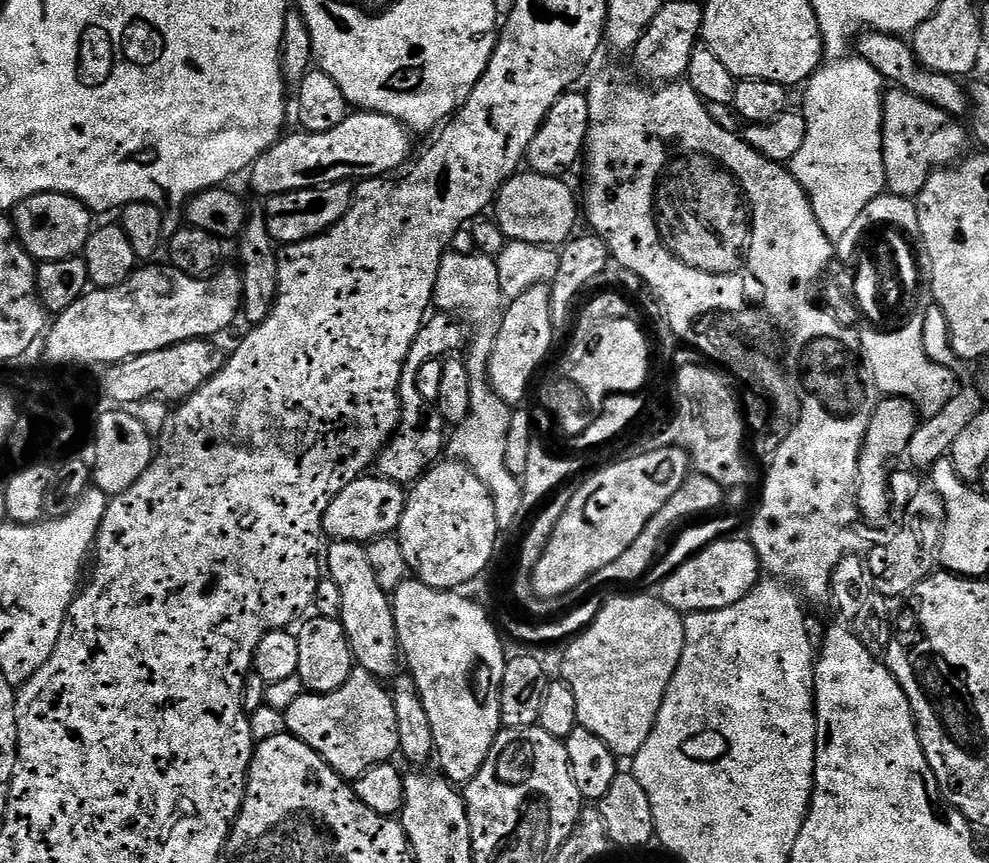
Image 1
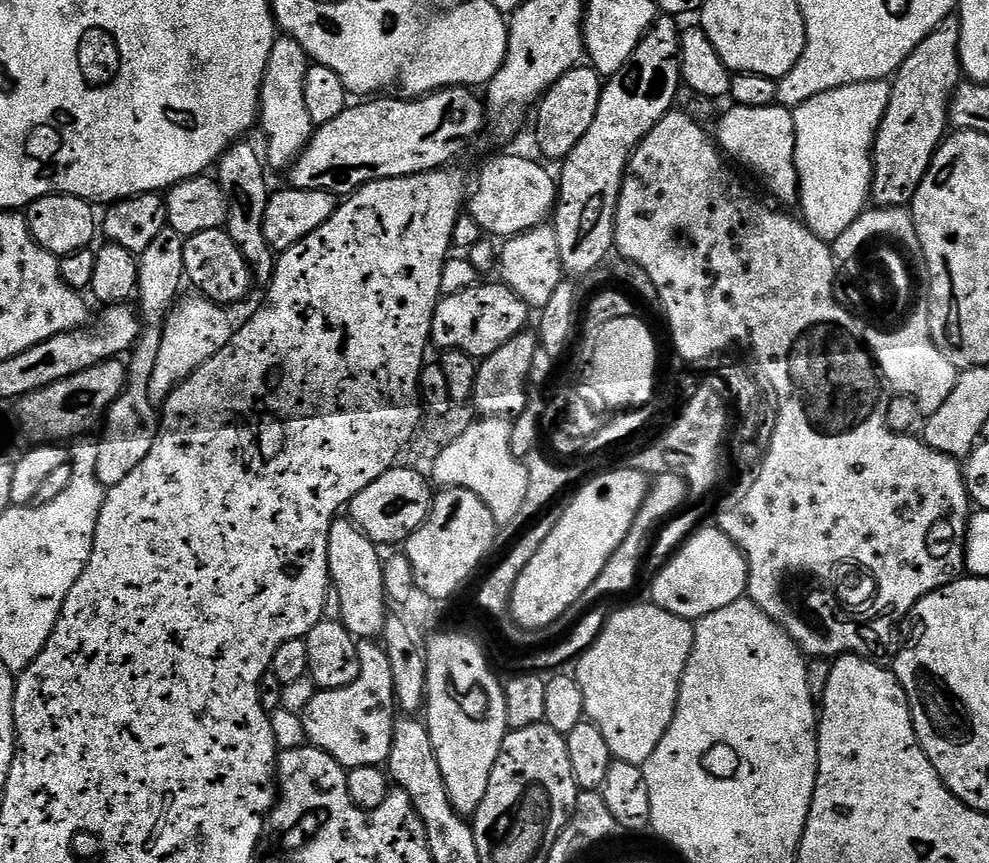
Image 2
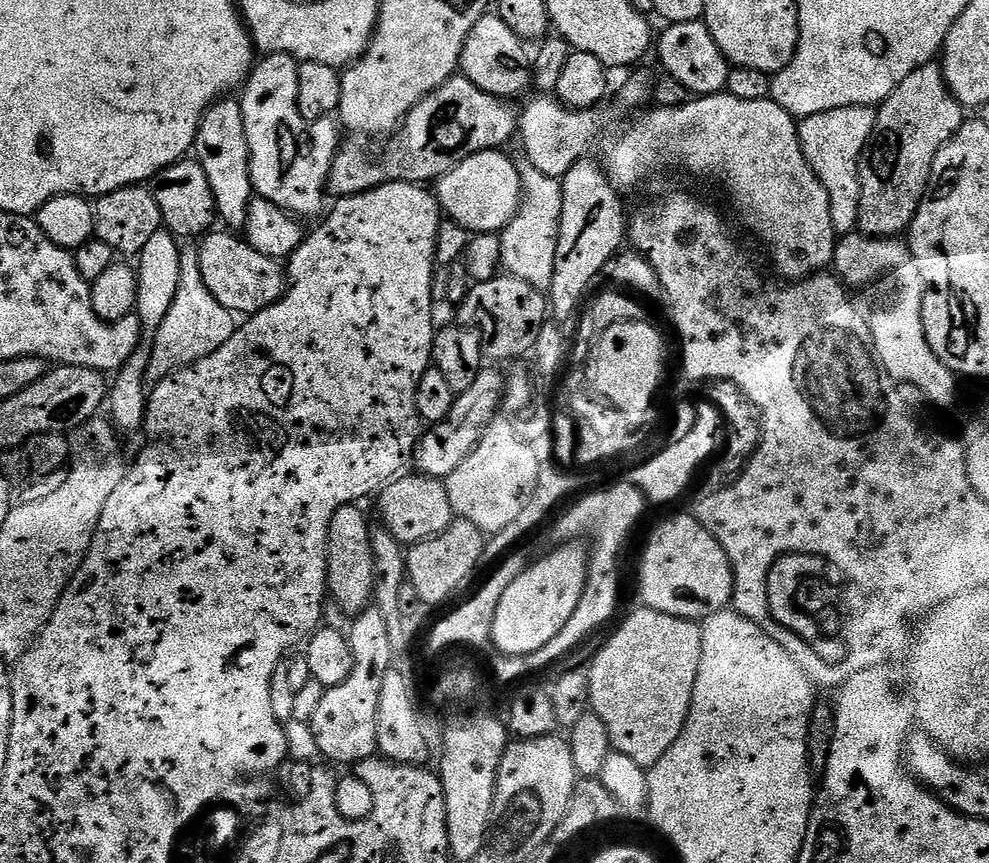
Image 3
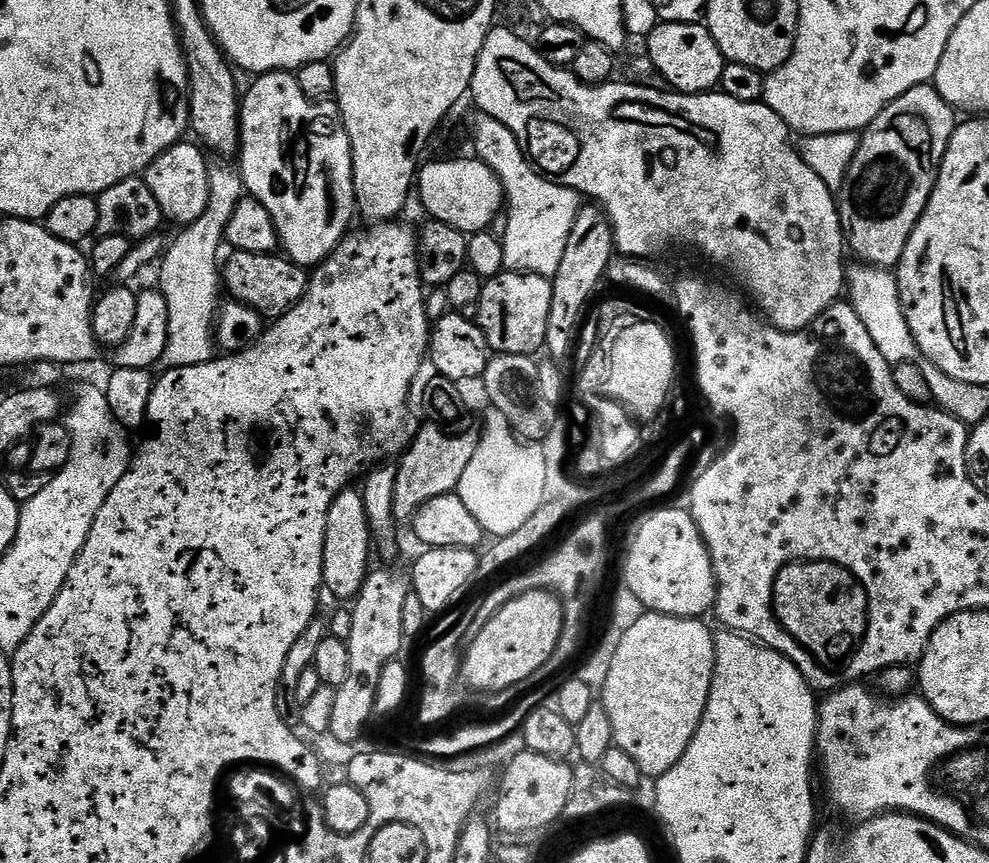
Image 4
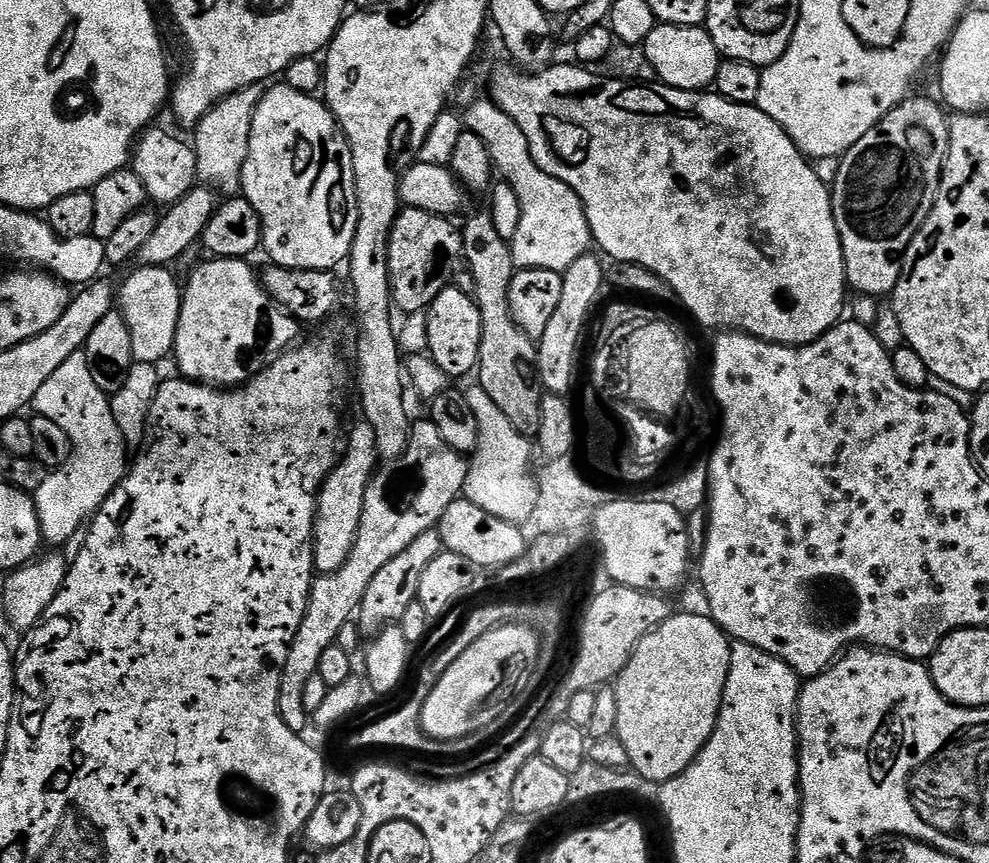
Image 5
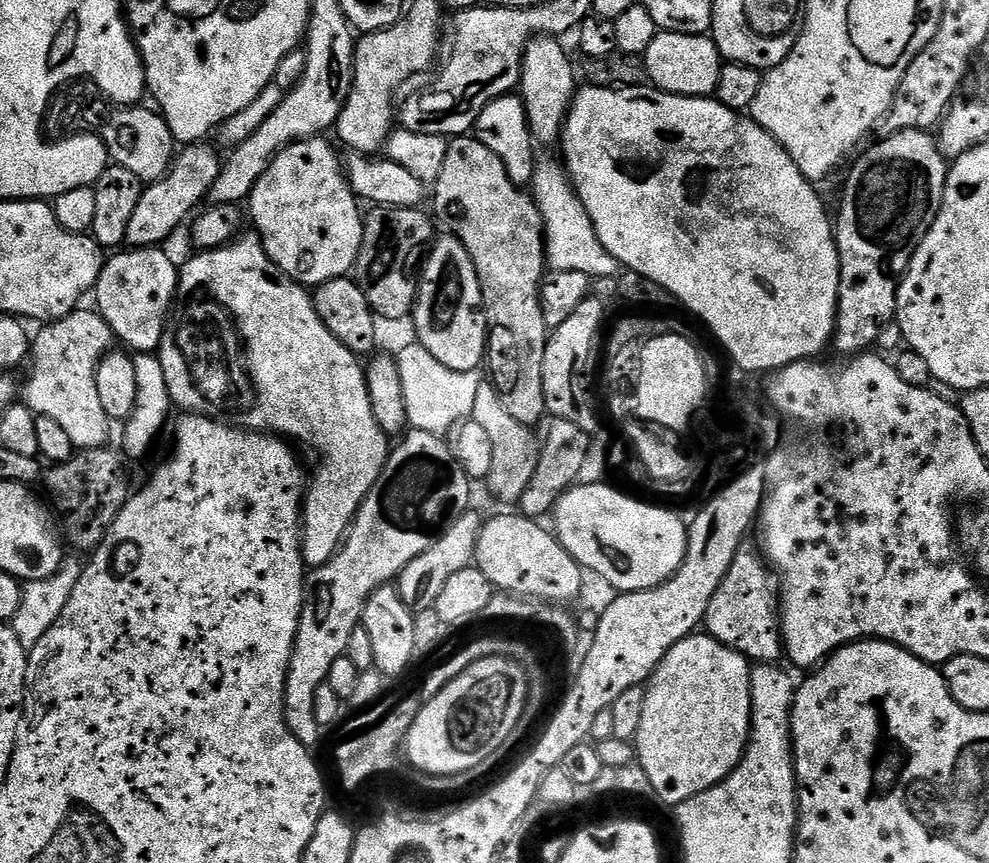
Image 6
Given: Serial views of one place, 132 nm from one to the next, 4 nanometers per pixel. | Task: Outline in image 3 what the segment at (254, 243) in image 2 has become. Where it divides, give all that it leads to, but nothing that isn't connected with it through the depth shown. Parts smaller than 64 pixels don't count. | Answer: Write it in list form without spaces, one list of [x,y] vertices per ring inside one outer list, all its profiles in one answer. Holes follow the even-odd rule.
[[[221,99],[205,112],[198,126],[194,156],[202,170],[206,170],[206,179],[210,181],[210,190],[214,194],[219,223],[229,224],[227,227],[232,230],[243,229],[250,202],[254,199],[254,189],[250,170],[250,146],[246,142],[246,126],[239,99]]]

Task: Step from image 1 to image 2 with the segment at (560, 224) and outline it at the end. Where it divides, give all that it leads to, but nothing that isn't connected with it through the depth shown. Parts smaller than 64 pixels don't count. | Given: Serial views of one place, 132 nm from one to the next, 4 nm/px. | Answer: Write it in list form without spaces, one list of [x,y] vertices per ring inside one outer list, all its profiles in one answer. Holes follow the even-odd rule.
[[[496,156],[480,172],[480,177],[476,180],[476,189],[471,189],[470,199],[466,208],[472,217],[478,222],[481,233],[499,238],[511,238],[520,236],[523,232],[529,232],[531,228],[541,227],[544,220],[553,215],[558,203],[558,184],[552,176],[543,168],[543,163],[535,164],[532,160],[527,160],[524,156]]]

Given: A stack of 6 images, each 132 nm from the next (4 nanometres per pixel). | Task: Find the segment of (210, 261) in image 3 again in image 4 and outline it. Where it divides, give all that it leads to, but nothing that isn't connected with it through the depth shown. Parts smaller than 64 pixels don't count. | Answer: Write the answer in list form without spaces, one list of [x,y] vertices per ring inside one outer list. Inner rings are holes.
[[[235,251],[233,257],[222,268],[222,288],[237,304],[245,304],[269,321],[285,316],[306,294],[309,273],[292,260],[277,253],[250,254]]]

